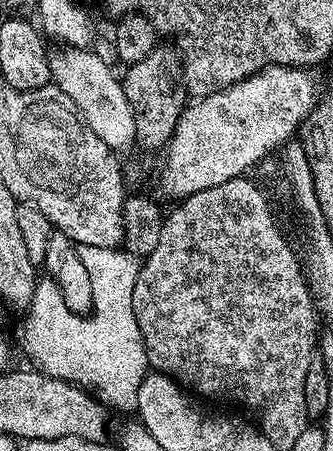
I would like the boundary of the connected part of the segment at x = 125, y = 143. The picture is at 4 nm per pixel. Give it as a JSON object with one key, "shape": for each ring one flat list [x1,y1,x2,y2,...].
{"shape":[[78,49,74,55,66,55,63,59,58,57,51,58,50,61,50,78,53,86,60,88,76,105,79,115,116,153,123,153,131,146,135,146,138,134,136,133,136,121,134,120,134,107,128,101,128,97,122,88,122,80,114,71,94,52,94,49]]}

